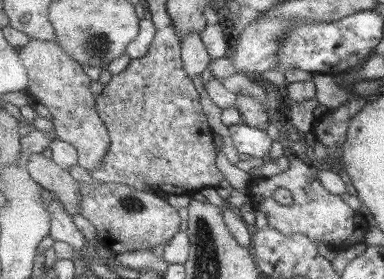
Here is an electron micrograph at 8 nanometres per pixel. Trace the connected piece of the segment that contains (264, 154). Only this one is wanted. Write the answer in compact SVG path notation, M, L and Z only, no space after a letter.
M239 122L228 127L234 146L240 154L248 154L250 158L268 158L272 150L272 138L266 130L248 126Z

